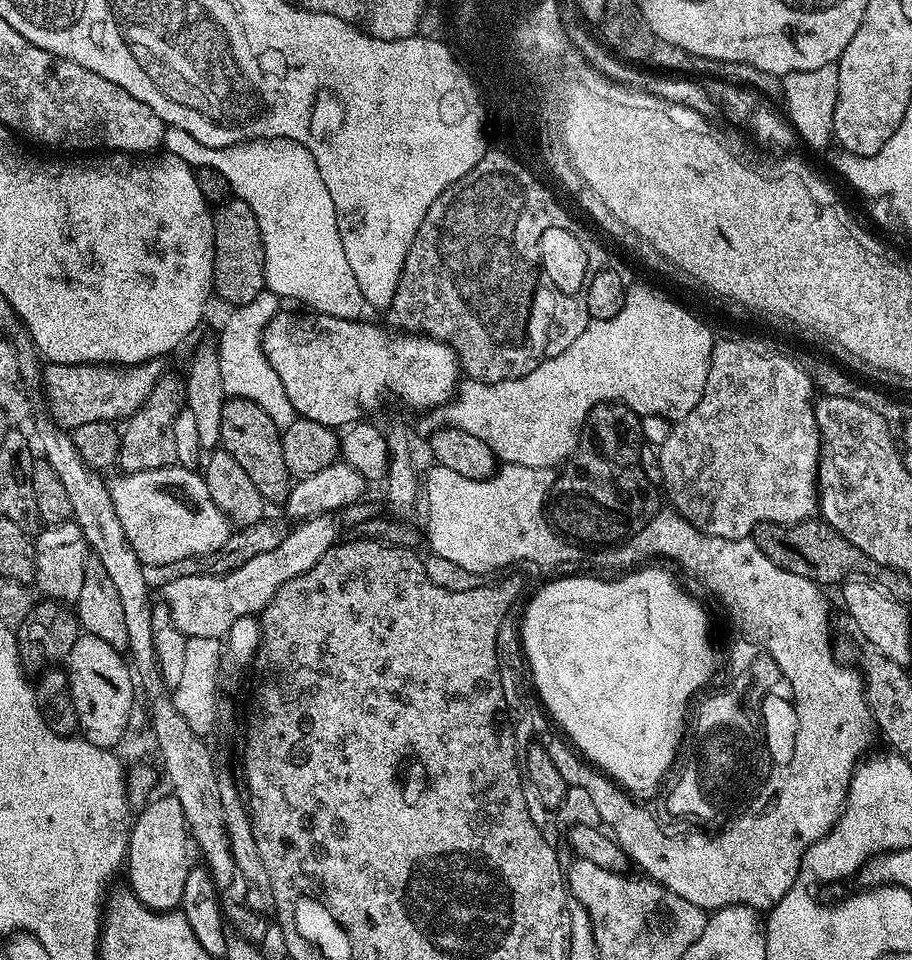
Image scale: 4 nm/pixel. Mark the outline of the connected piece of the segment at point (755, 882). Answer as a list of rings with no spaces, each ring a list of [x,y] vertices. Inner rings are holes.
[[[661,510],[649,523],[652,528],[644,532],[644,536],[648,536],[648,552],[658,552],[665,561],[673,560],[678,567],[685,568],[698,583],[704,584],[709,593],[713,593],[716,584],[720,584],[720,592],[728,588],[728,596],[736,596],[736,608],[744,608],[744,616],[756,616],[756,620],[761,620],[769,634],[764,646],[767,655],[780,668],[781,677],[788,680],[794,695],[800,696],[800,724],[804,724],[804,736],[800,736],[800,744],[796,744],[796,760],[792,760],[792,768],[788,768],[788,772],[774,774],[754,819],[734,824],[724,832],[721,839],[678,842],[677,839],[669,840],[656,832],[651,815],[641,807],[628,804],[605,777],[596,772],[588,772],[588,768],[582,767],[576,756],[572,756],[572,745],[567,739],[552,740],[552,745],[547,748],[548,753],[554,767],[560,771],[562,778],[566,778],[570,788],[581,788],[586,790],[586,794],[590,794],[600,815],[600,824],[607,829],[612,839],[618,841],[629,861],[635,867],[637,864],[641,868],[637,869],[647,879],[656,881],[663,888],[669,888],[674,894],[678,894],[678,898],[686,898],[686,902],[694,902],[694,906],[705,910],[725,908],[731,904],[770,910],[784,897],[786,890],[792,888],[796,873],[800,871],[800,864],[804,861],[804,851],[821,840],[836,824],[836,819],[844,811],[844,800],[848,797],[848,783],[852,781],[852,773],[869,751],[867,748],[872,740],[872,732],[874,736],[874,721],[864,693],[864,681],[859,671],[836,659],[832,650],[830,620],[828,624],[828,600],[824,597],[825,589],[815,580],[782,570],[782,566],[770,562],[770,558],[766,558],[766,554],[758,550],[751,538],[727,540],[711,536],[701,528],[694,527],[685,516],[675,510]]]

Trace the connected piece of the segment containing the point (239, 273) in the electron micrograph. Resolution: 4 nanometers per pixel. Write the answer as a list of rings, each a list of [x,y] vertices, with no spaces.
[[[229,198],[215,209],[212,221],[214,222],[214,270],[212,271],[212,287],[217,297],[228,303],[228,306],[245,304],[254,299],[259,292],[265,291],[264,282],[264,243],[262,234],[258,230],[258,218],[254,218],[254,210],[246,206],[244,200]]]

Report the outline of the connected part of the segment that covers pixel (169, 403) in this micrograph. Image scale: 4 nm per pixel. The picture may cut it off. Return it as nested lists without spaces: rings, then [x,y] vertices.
[[[171,374],[161,376],[160,381],[154,386],[154,390],[150,390],[146,402],[142,402],[142,406],[138,411],[129,416],[123,425],[120,458],[118,461],[118,468],[120,468],[119,471],[121,473],[154,470],[155,468],[166,468],[176,464],[178,449],[174,443],[174,422],[185,406],[183,379],[179,375],[177,377],[171,376]]]

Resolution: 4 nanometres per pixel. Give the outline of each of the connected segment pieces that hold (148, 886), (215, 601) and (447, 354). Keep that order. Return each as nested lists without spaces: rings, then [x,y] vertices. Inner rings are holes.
[[[165,794],[160,804],[149,802],[135,813],[128,833],[126,857],[127,887],[155,912],[171,912],[180,908],[182,890],[186,890],[186,874],[190,867],[190,837],[182,805],[178,798]]]
[[[335,515],[315,516],[309,520],[299,521],[282,538],[274,550],[266,550],[266,554],[258,554],[250,558],[250,562],[242,562],[234,570],[224,576],[187,576],[174,578],[162,589],[162,602],[170,610],[174,626],[182,630],[184,636],[194,638],[214,638],[220,640],[227,637],[230,626],[238,622],[238,618],[256,616],[264,611],[274,594],[290,582],[290,578],[298,578],[298,574],[306,574],[310,566],[314,566],[337,543]]]
[[[281,310],[268,323],[264,331],[264,353],[270,366],[274,366],[274,371],[278,373],[282,386],[286,386],[286,398],[290,398],[290,406],[294,406],[297,417],[322,422],[322,426],[340,430],[357,423],[363,412],[372,414],[377,411],[372,400],[379,400],[376,392],[384,392],[384,384],[392,384],[393,397],[408,396],[408,400],[412,400],[412,410],[422,410],[445,405],[461,383],[460,363],[454,352],[429,336],[405,334],[400,330],[387,332],[376,324],[367,324],[364,318],[339,320],[333,316],[323,316],[321,312],[296,311],[300,312]],[[408,352],[412,352],[412,356],[420,356],[428,368],[408,368],[408,364],[400,364],[400,356],[408,356]]]

